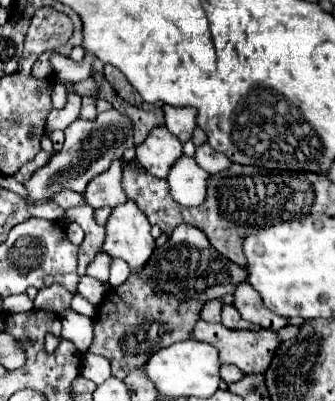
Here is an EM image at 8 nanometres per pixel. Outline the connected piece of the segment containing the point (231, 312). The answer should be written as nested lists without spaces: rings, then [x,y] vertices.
[[[224,304],[222,306],[222,324],[224,326],[228,326],[228,328],[250,328],[250,330],[256,330],[258,326],[256,324],[250,324],[250,322],[246,322],[246,320],[238,320],[240,318],[240,314],[238,314],[238,310],[234,310],[234,306],[230,306],[230,304]]]

